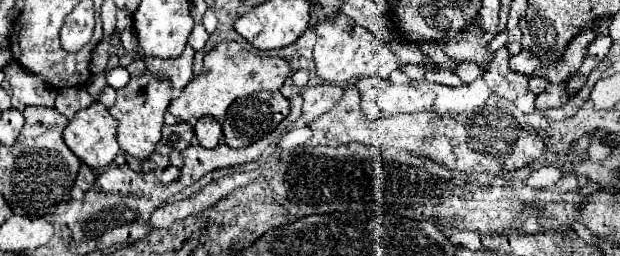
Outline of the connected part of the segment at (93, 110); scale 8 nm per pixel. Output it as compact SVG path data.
M92 103L86 109L80 109L74 119L66 125L64 133L64 143L70 147L70 151L86 163L90 169L104 169L108 167L114 157L120 153L120 147L116 143L116 119L108 113L108 109L100 103Z

